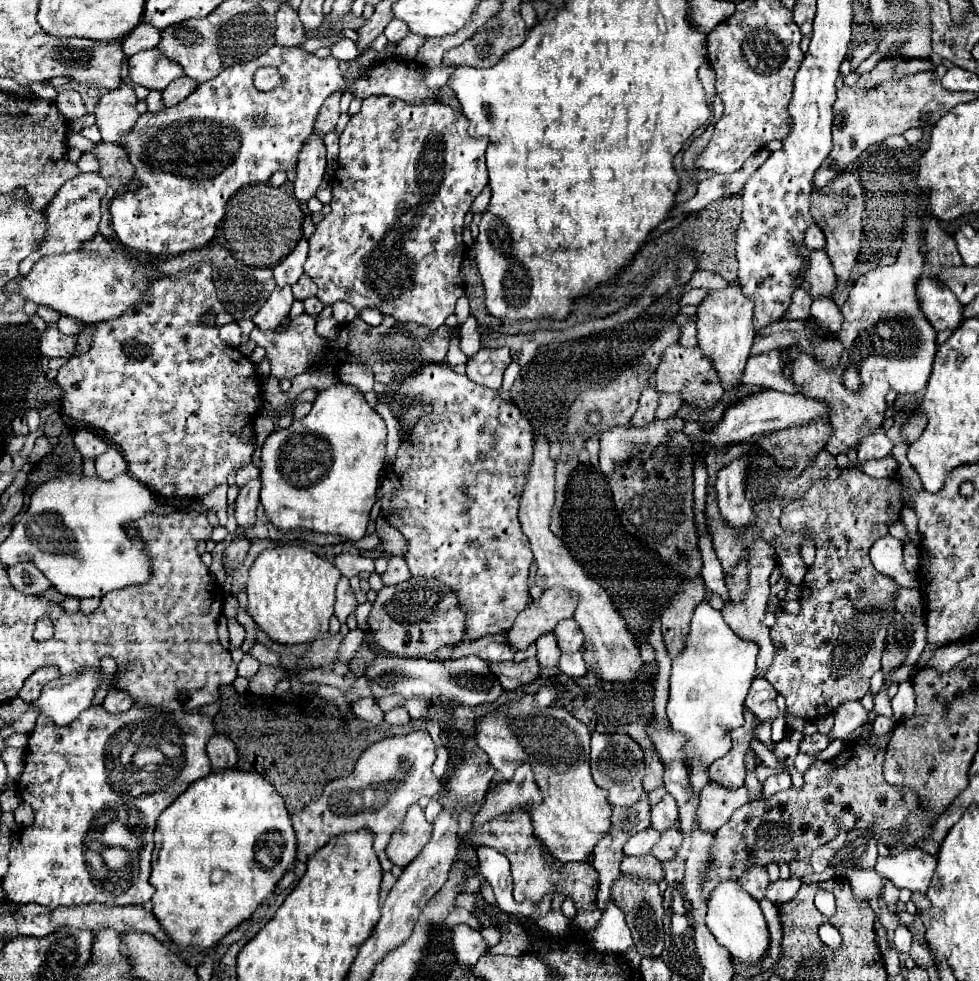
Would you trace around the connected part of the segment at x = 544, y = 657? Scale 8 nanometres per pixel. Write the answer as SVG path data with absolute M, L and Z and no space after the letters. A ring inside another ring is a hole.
M550 632L550 634L544 634L536 640L536 648L538 648L538 662L540 666L546 666L546 668L556 668L558 662L560 662L560 646L558 646L558 640L556 636Z

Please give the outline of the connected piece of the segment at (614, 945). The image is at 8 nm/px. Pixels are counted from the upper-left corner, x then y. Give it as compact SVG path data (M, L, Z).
M610 898L602 910L602 918L598 926L590 932L590 942L592 948L598 952L614 952L614 954L626 954L634 950L634 940L632 932L626 924L624 912L616 906L616 902Z

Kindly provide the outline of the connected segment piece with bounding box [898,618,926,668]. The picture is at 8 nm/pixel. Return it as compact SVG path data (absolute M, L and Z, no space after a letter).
M916 618L916 624L914 624L914 646L910 648L906 660L904 660L898 668L902 668L902 666L912 666L912 664L918 660L920 652L924 650L924 646L926 646L926 624L924 624L922 618Z

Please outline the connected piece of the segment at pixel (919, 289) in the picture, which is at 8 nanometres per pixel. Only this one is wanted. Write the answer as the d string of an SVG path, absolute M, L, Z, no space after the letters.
M920 276L916 282L916 294L920 300L920 310L936 332L958 328L962 322L962 306L948 286L934 278Z

